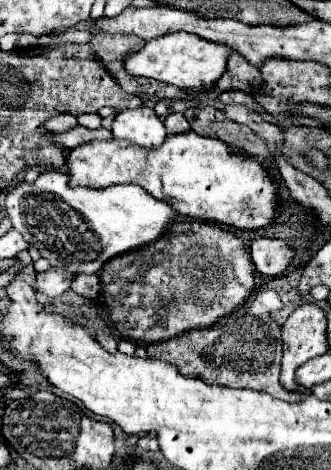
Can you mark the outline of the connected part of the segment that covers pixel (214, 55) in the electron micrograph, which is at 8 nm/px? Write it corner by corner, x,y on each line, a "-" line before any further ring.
171,33
159,39
151,39
139,53
127,57
125,69
135,77
149,77
189,91
203,91
213,87
227,71
227,59
231,53
235,51
229,47
219,47
219,43
207,43
207,39
199,39
199,35

